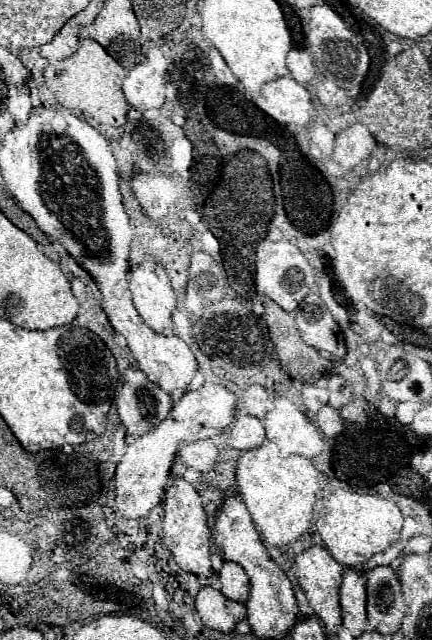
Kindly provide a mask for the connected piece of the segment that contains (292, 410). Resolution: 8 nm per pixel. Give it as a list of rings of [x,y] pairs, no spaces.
[[[287,399],[277,401],[275,407],[267,411],[263,417],[263,427],[267,439],[275,441],[275,445],[285,453],[313,459],[323,451],[323,439],[317,427]]]

